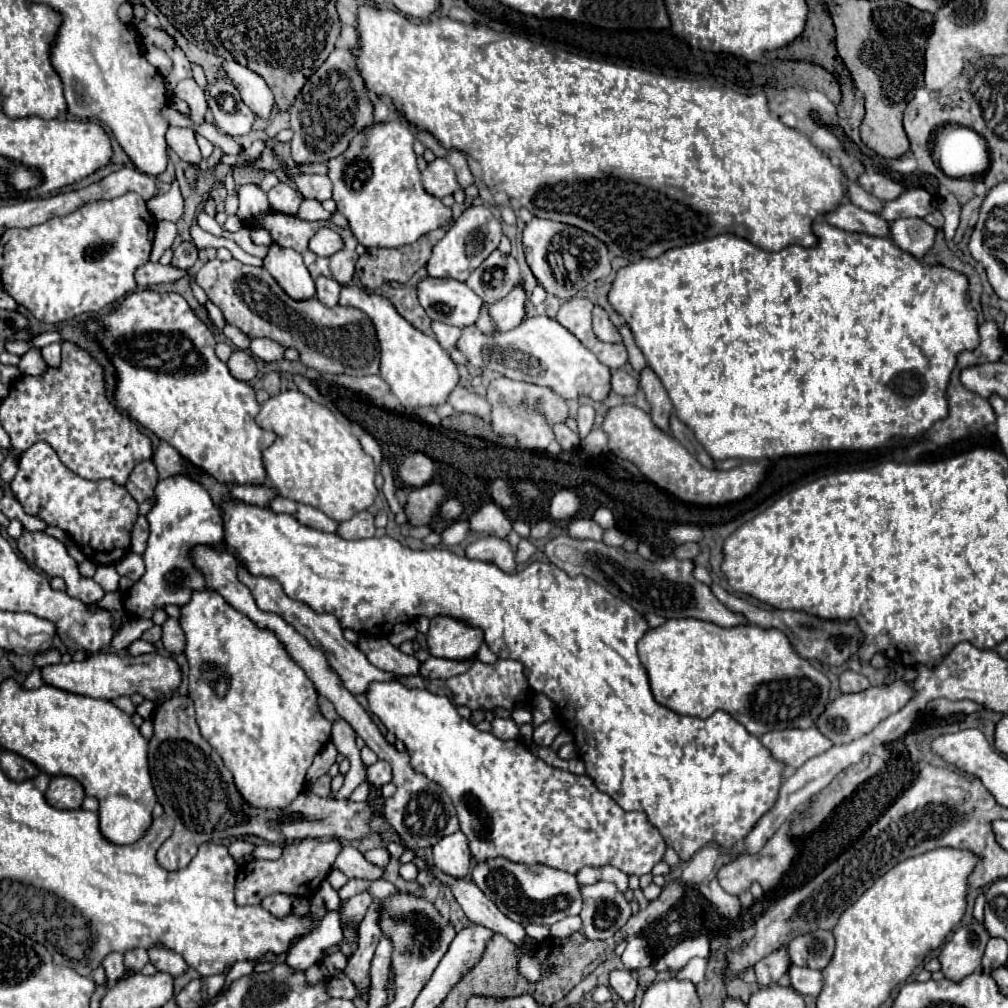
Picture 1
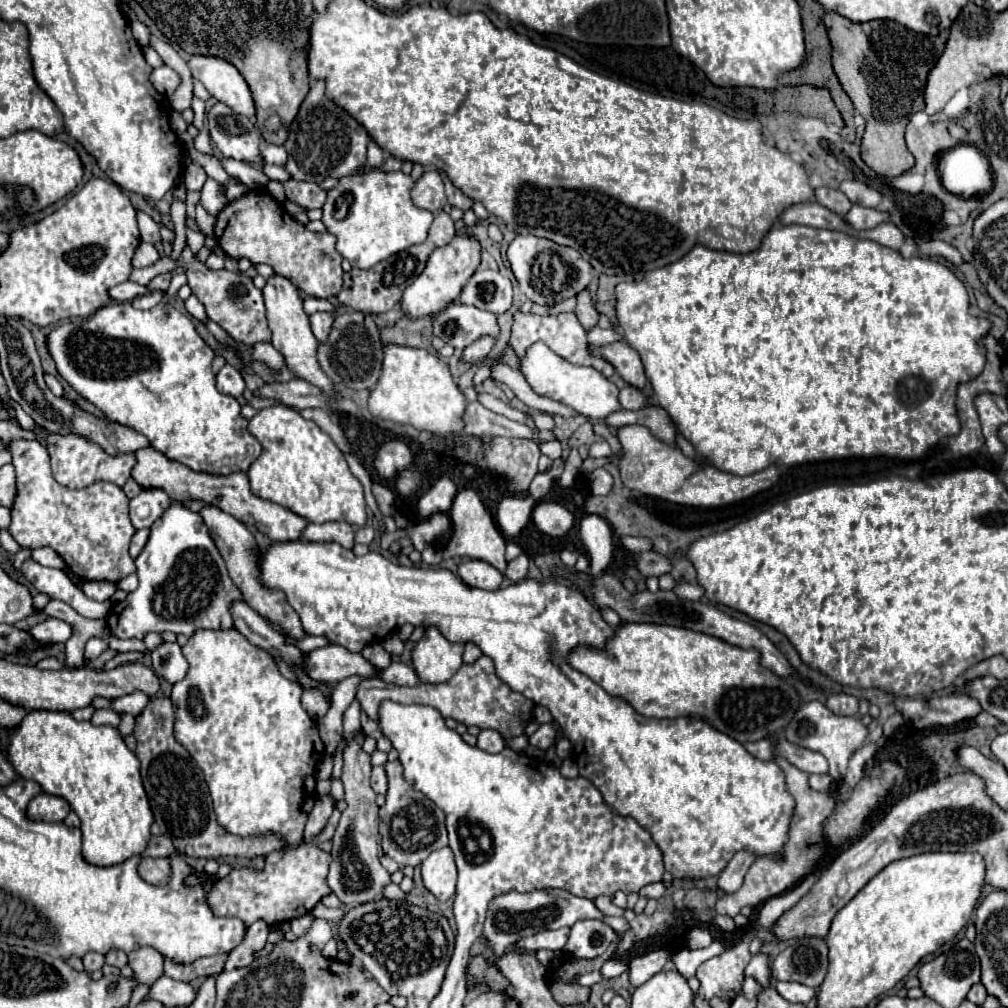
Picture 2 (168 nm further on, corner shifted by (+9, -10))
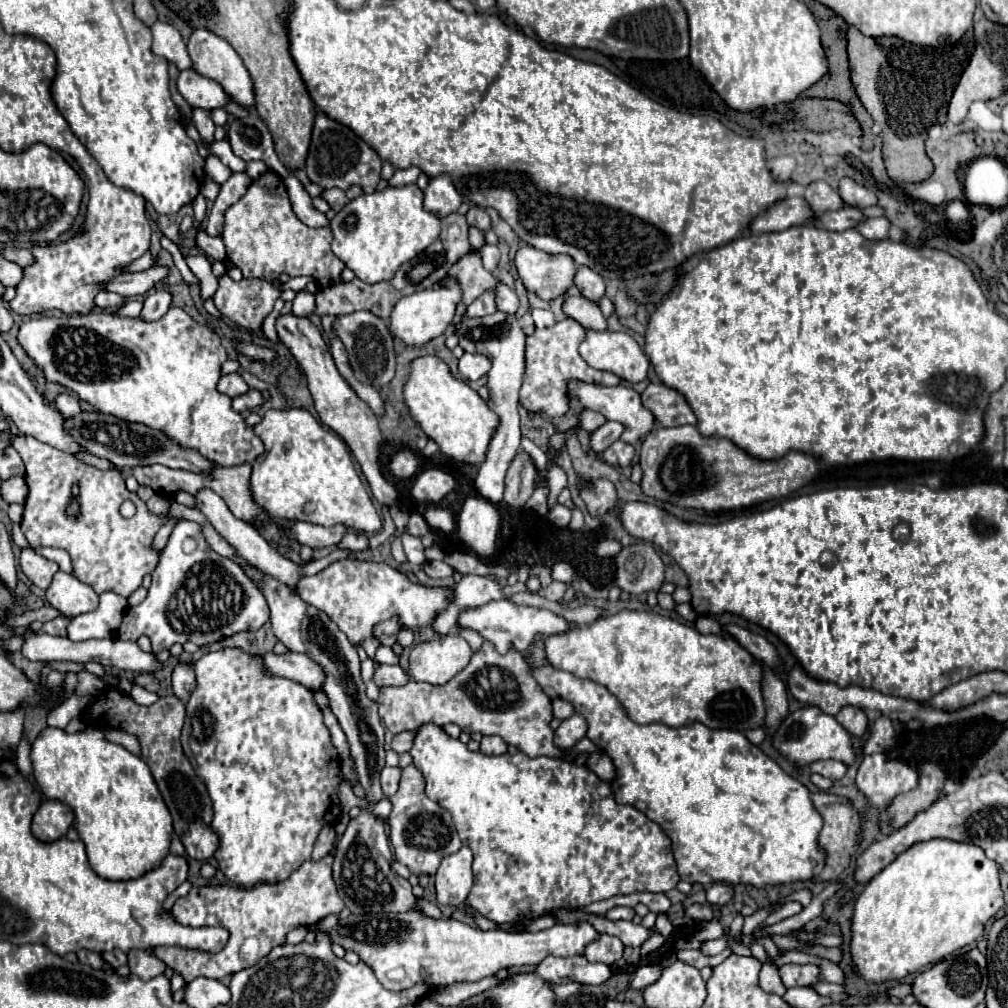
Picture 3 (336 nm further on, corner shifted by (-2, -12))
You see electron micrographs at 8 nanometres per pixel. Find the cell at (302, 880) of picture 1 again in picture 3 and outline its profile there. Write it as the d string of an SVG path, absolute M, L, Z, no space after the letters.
M333 855L321 861L305 861L287 881L275 885L257 885L253 889L239 887L195 887L185 897L177 899L171 915L181 925L191 927L225 927L229 931L229 941L219 953L205 953L181 947L153 947L151 953L165 965L173 967L189 983L195 977L221 979L233 975L241 969L255 965L259 959L271 953L271 949L285 945L285 935L295 927L311 927L323 917L345 909L345 903L337 895L335 881L331 877Z

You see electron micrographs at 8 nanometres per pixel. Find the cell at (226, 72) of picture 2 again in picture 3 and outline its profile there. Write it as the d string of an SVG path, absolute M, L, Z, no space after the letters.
M197 27L189 35L187 53L193 61L195 71L199 71L201 75L205 75L209 79L217 79L217 83L221 83L225 87L225 91L229 91L229 97L235 103L241 103L243 107L253 107L253 81L251 81L251 75L245 69L241 57L235 53L235 49L225 39L213 35L211 31L207 31L203 27Z

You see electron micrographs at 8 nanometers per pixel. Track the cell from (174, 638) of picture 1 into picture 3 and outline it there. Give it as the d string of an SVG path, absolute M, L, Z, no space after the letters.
M177 663L177 667L173 669L173 693L175 693L175 697L179 697L183 703L187 703L193 689L195 689L193 667L189 663Z

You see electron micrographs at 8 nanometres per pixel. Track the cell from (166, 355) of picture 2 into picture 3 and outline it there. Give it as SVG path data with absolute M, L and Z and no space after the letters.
M179 307L169 309L167 315L153 323L141 321L139 317L121 319L113 313L69 315L67 319L37 317L19 325L17 341L33 359L35 367L43 371L47 381L59 383L65 389L77 393L81 401L87 401L99 413L107 413L131 423L143 423L147 427L163 431L171 439L177 439L177 443L181 443L183 447L201 451L219 467L231 467L245 461L251 463L263 451L263 443L253 433L253 427L249 427L245 419L231 409L231 399L217 391L221 363L227 359L219 335L195 323Z

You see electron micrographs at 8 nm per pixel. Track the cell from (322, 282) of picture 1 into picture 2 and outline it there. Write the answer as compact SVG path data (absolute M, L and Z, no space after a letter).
M314 313L314 315L310 315L312 331L314 331L318 341L326 341L326 337L330 333L330 327L332 327L332 321L334 321L332 313Z

